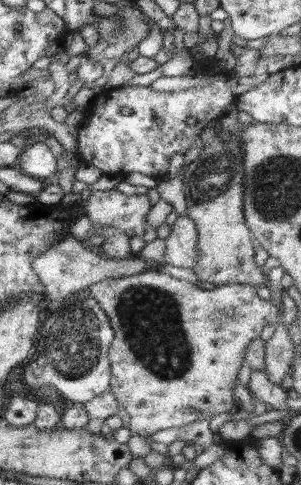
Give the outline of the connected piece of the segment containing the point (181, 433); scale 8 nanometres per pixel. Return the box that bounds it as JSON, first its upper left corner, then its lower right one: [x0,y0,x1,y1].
[151,419,214,448]

